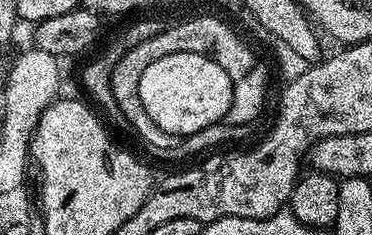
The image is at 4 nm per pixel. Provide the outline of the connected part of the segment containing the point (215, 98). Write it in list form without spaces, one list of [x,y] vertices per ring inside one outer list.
[[[177,53],[164,55],[144,70],[139,93],[143,99],[144,111],[152,121],[172,135],[183,138],[204,131],[219,124],[225,118],[232,103],[234,82],[212,59],[204,55]]]

